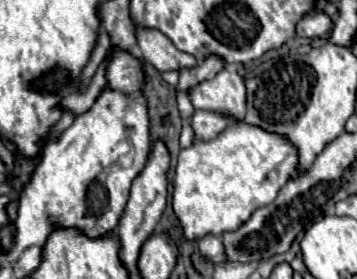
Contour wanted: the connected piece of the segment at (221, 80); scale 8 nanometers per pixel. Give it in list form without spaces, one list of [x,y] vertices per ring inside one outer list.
[[[220,70],[212,80],[204,80],[190,90],[190,102],[196,110],[212,110],[242,120],[246,112],[246,88],[236,70]]]

